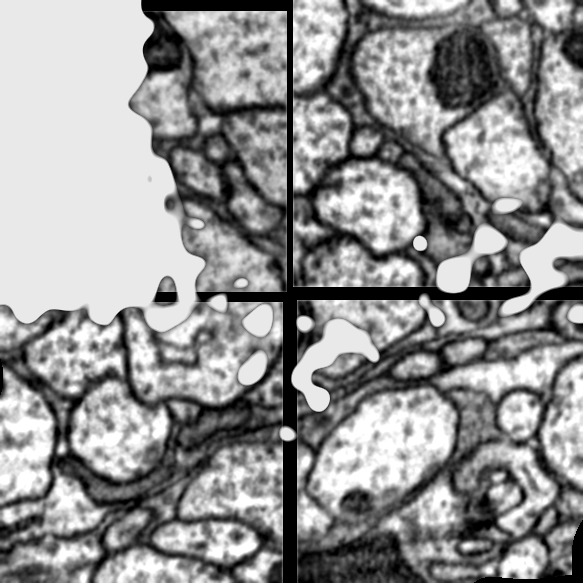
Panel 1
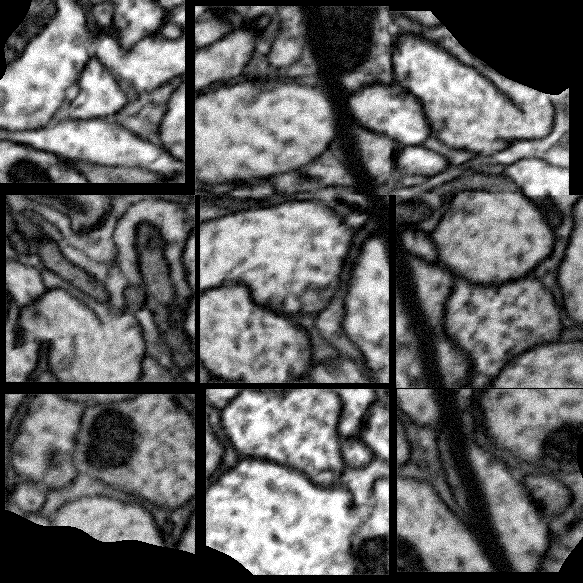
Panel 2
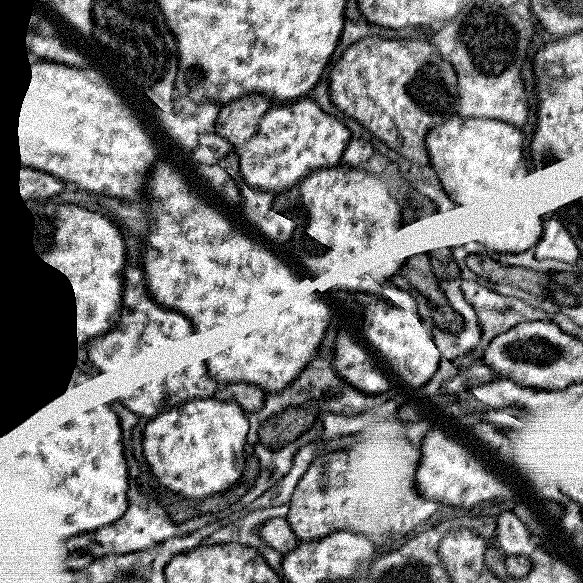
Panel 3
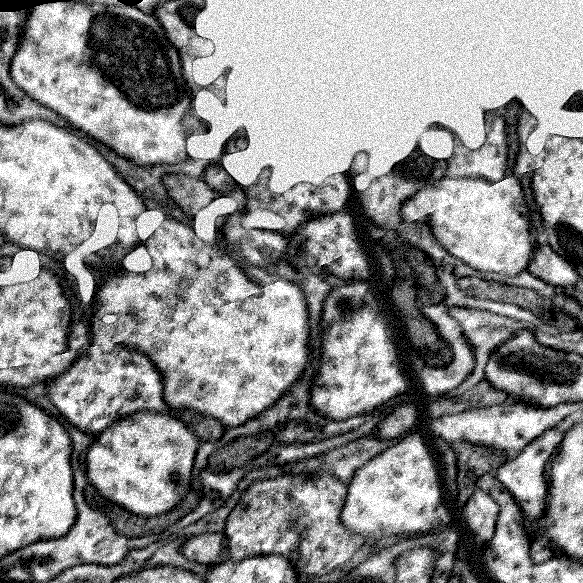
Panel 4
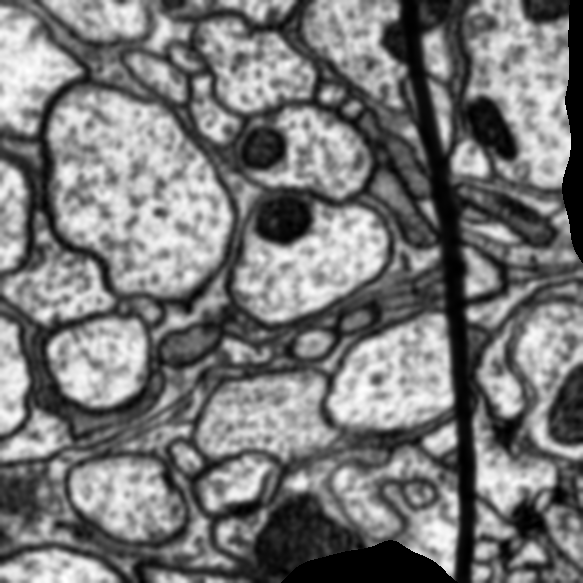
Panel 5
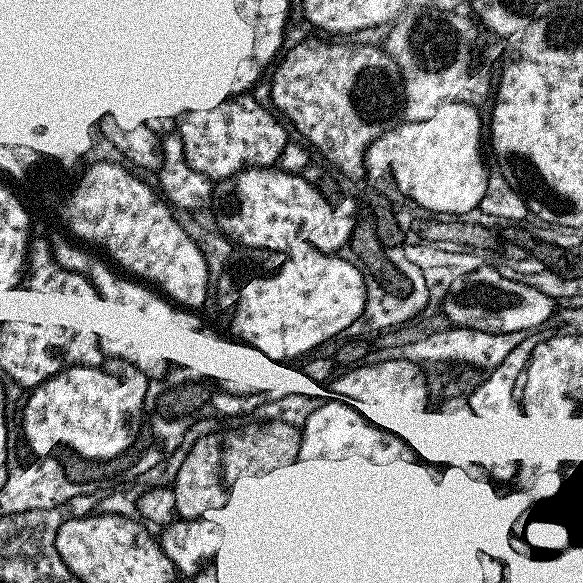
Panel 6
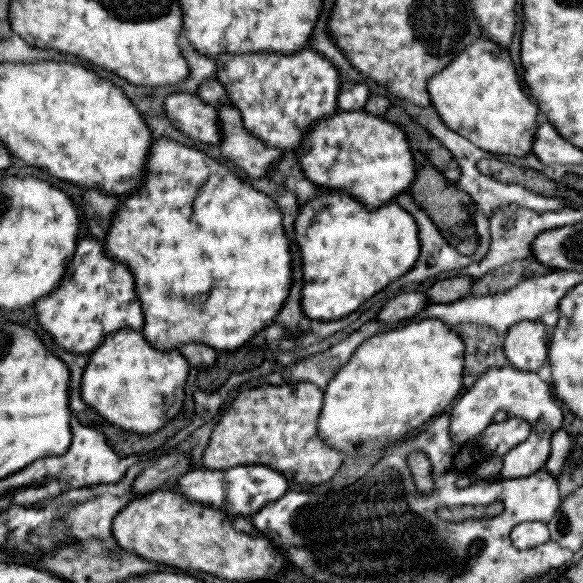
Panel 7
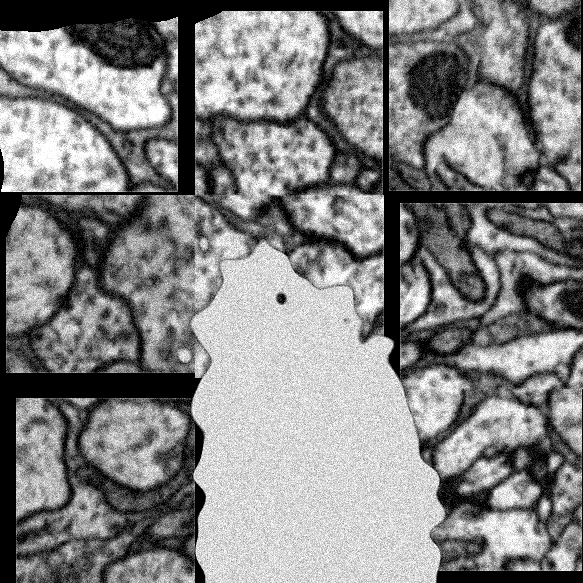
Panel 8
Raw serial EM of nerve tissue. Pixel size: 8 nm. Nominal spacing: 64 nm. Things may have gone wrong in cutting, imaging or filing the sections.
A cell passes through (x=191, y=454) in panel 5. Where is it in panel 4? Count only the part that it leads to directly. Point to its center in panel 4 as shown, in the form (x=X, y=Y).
(x=209, y=549)

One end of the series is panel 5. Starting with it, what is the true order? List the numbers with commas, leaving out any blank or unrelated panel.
5, 3, 6, 4, 2, 8, 7, 1

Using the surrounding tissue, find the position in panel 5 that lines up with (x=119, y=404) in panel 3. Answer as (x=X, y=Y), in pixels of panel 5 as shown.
(x=23, y=317)

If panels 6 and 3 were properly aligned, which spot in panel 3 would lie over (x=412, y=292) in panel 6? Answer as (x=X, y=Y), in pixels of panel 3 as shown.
(x=468, y=334)

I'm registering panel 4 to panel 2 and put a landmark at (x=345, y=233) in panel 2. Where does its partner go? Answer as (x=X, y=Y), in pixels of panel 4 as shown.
(x=335, y=376)

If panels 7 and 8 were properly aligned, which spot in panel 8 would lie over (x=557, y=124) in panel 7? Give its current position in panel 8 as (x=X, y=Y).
(x=565, y=169)

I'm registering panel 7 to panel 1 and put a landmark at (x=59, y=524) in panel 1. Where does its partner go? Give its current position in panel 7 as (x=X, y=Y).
(x=82, y=480)

